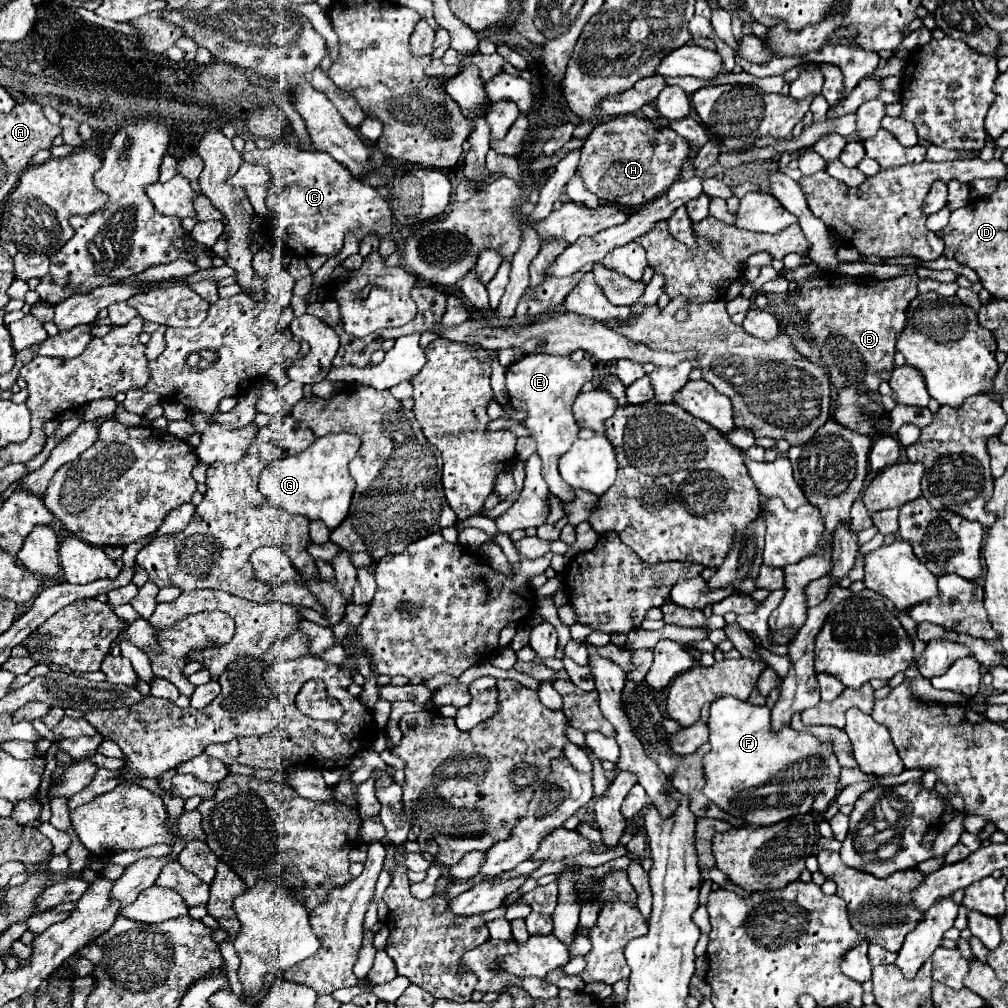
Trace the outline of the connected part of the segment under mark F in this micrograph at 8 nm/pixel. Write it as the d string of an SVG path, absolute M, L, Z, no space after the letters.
M732 696L720 698L710 706L708 728L710 728L708 742L712 750L704 758L706 786L702 792L724 812L742 818L748 826L770 826L788 820L790 816L808 814L812 810L814 796L818 796L818 792L822 792L826 784L838 782L840 778L840 764L836 760L832 744L824 742L822 746L822 740L818 740L816 736L796 732L790 726L782 726L782 730L772 732L768 706L754 706Z

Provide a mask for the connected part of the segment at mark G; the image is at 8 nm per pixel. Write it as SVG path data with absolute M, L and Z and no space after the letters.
M348 432L316 438L316 442L312 442L304 452L280 458L266 466L260 474L260 492L276 508L308 516L310 520L322 520L330 530L334 530L346 518L352 502L354 478L348 472L348 462L356 456L358 448L358 436Z

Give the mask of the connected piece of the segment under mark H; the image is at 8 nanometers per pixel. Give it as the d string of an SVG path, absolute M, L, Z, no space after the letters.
M628 114L594 128L582 148L578 174L584 178L586 188L600 200L636 208L664 194L672 182L680 178L684 162L694 156L696 152L690 144L672 128Z

